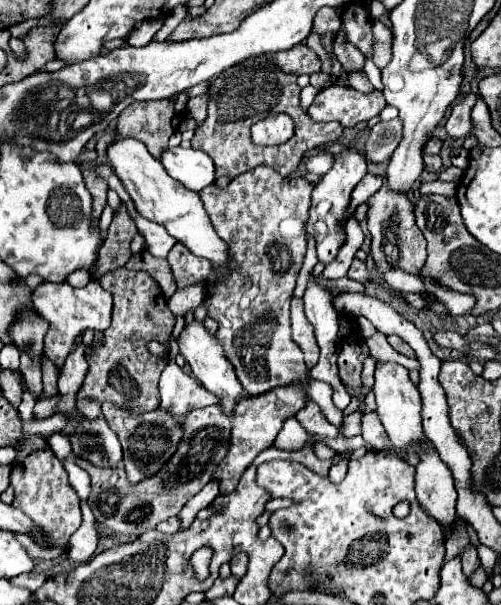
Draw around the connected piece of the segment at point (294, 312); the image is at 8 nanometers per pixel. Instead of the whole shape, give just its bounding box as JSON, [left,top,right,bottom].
[290,299,320,367]

